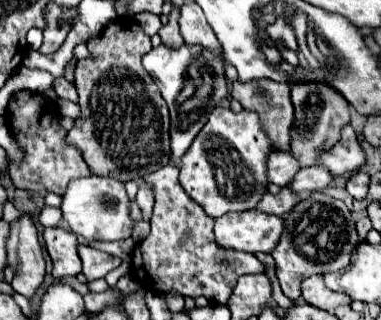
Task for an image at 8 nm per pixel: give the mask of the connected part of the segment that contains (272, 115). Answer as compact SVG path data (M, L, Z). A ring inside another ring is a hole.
M253 80L247 84L235 82L233 84L233 98L239 100L245 110L257 110L257 114L261 114L265 132L273 138L275 146L281 146L281 150L289 150L289 126L293 124L293 104L289 98L289 90L291 90L289 84L267 82L267 80Z

